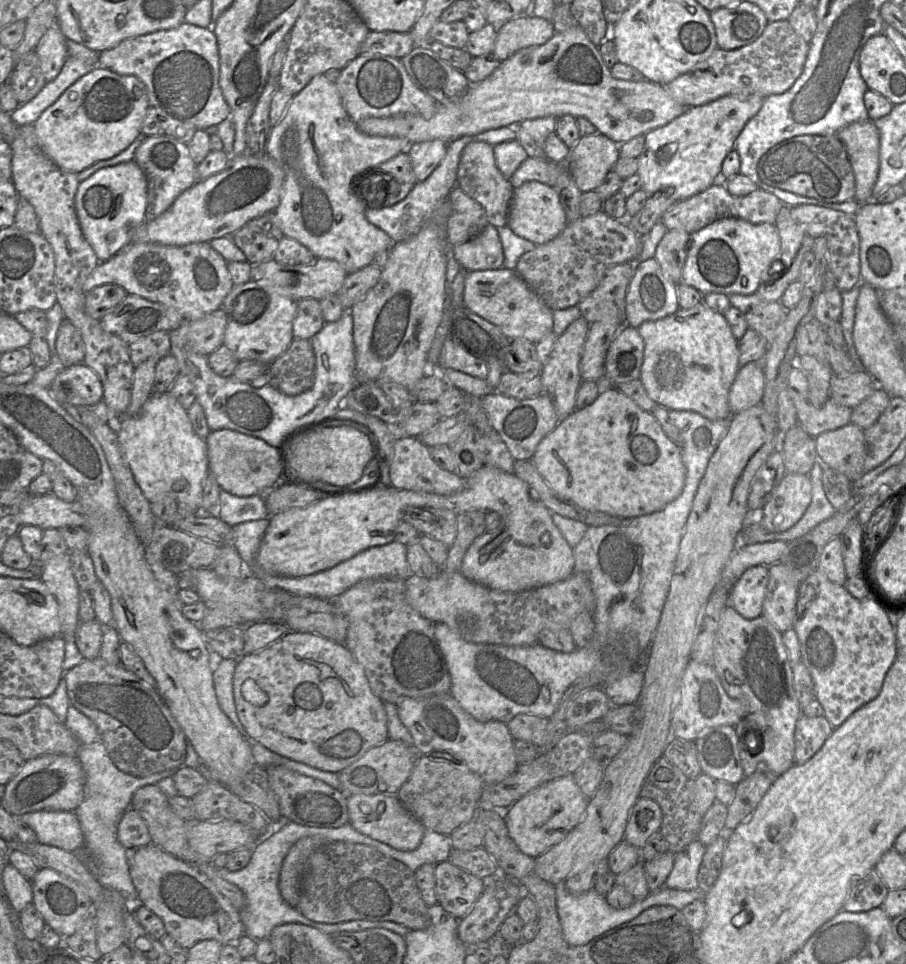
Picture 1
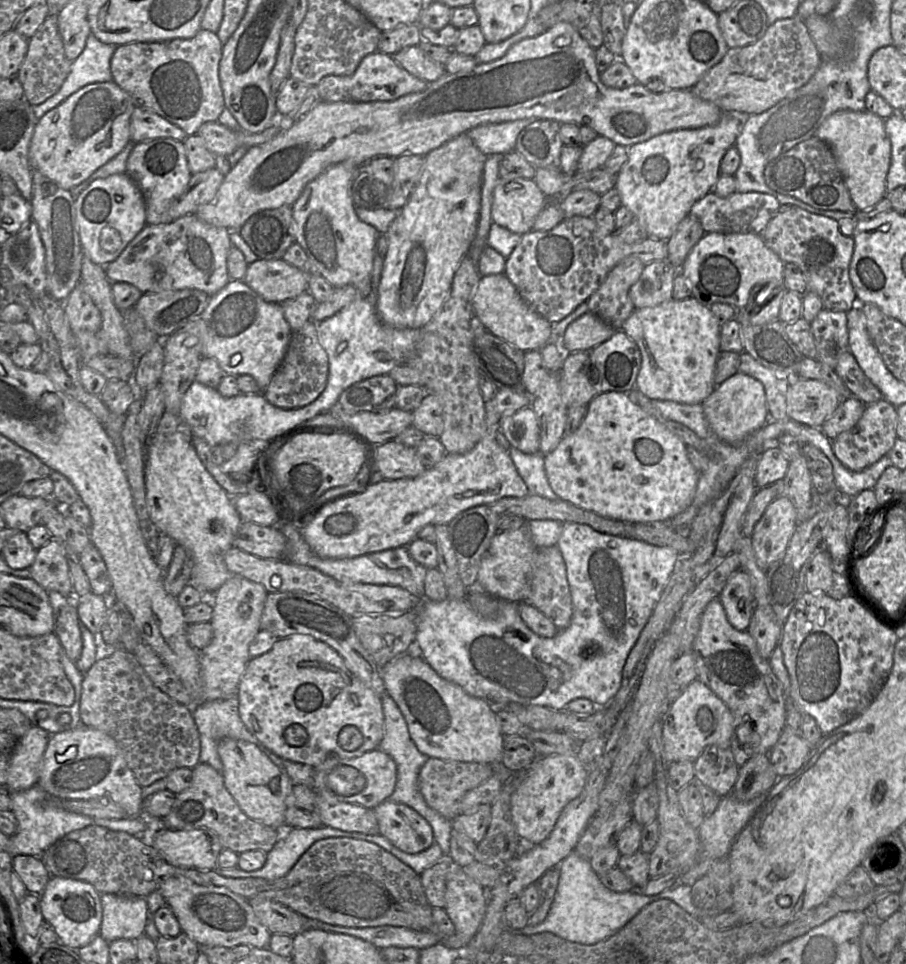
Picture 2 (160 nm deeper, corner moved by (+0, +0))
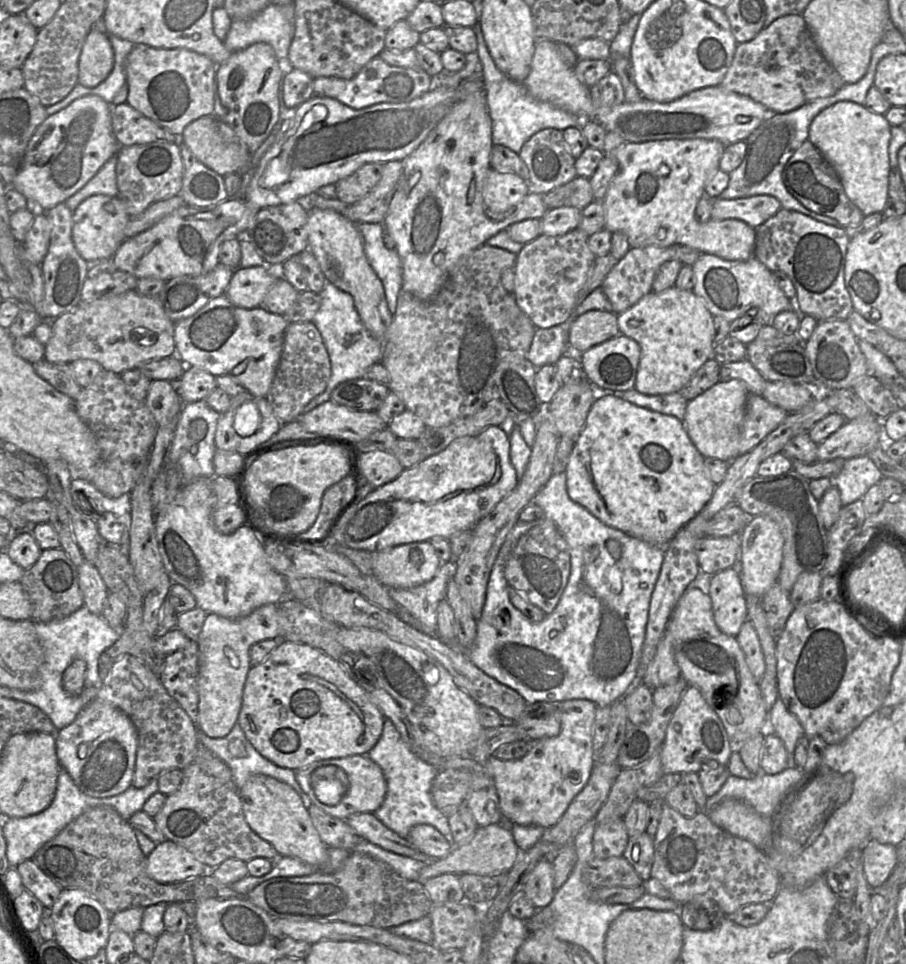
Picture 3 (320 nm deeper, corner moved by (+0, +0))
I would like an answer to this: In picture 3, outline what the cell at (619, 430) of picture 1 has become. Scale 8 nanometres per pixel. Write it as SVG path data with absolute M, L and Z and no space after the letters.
M612 395L596 399L592 404L586 423L575 439L565 473L567 493L573 502L607 526L656 547L667 546L704 509L717 486L708 477L704 457L690 440L683 421Z

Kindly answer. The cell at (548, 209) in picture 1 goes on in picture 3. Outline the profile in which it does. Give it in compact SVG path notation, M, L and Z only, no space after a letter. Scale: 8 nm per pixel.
M490 169L483 190L486 214L493 220L502 221L529 193L528 183L517 174Z

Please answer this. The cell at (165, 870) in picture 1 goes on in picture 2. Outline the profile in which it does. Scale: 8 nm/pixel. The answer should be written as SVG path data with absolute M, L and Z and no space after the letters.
M172 876L162 881L156 891L159 891L175 914L182 932L200 947L269 946L272 934L260 923L248 900L226 887L198 885L184 876Z

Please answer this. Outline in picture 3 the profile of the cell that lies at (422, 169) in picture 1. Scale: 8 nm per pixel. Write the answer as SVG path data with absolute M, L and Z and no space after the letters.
M400 160L384 163L377 185L359 201L349 205L343 215L355 224L383 224L402 171L403 162Z

